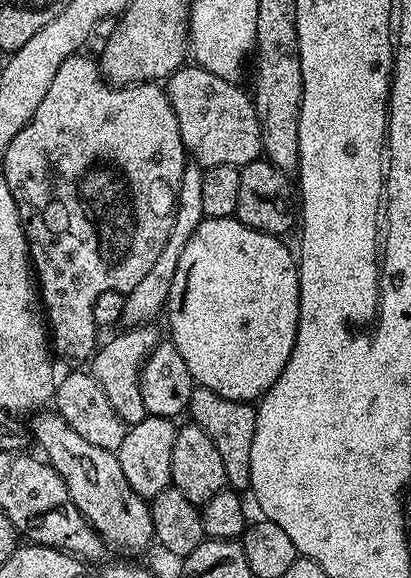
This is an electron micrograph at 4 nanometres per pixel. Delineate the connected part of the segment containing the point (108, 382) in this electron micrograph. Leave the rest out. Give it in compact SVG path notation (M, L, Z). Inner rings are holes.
M146 325L120 330L120 335L113 336L100 351L94 352L90 360L92 363L89 363L91 375L101 385L101 389L105 389L105 397L109 397L109 405L117 409L117 417L121 417L121 421L128 425L139 423L148 416L145 400L141 398L139 370L143 367L145 356L161 341L161 335L155 327Z

